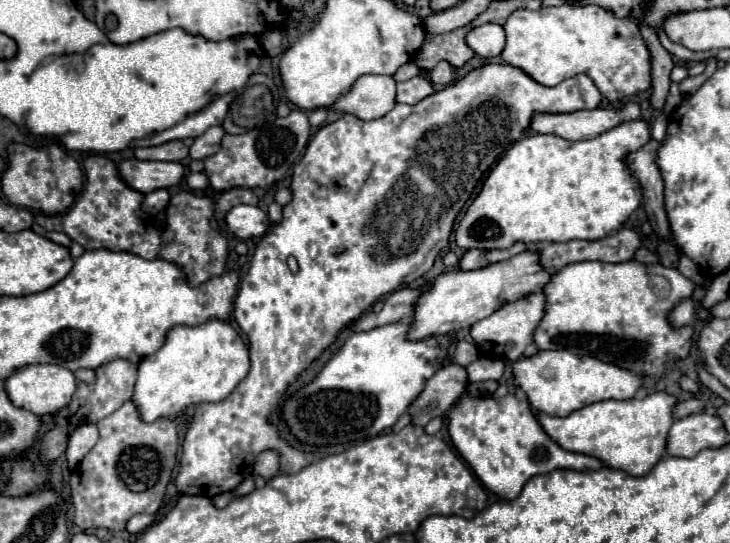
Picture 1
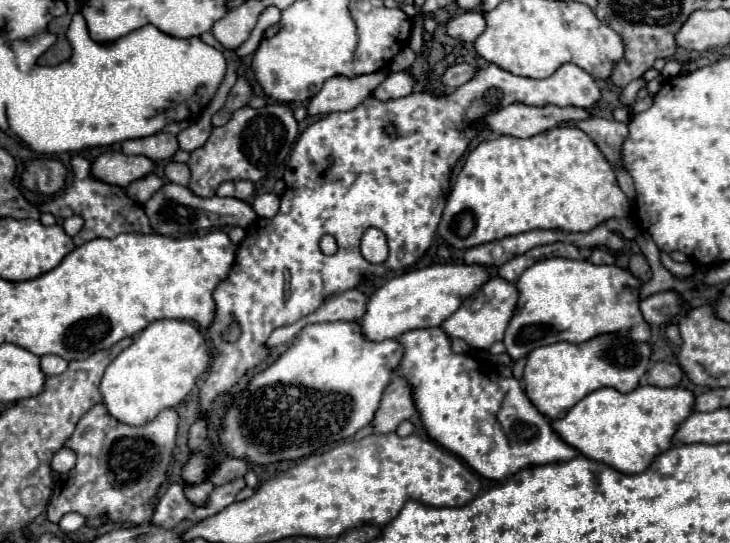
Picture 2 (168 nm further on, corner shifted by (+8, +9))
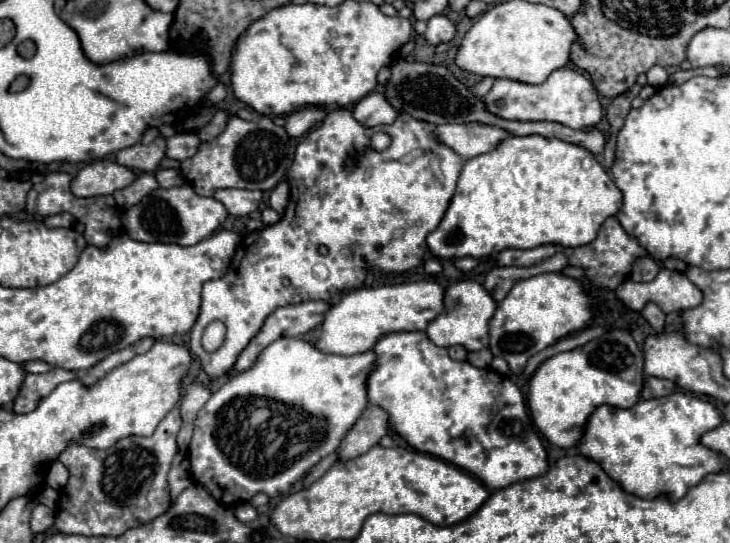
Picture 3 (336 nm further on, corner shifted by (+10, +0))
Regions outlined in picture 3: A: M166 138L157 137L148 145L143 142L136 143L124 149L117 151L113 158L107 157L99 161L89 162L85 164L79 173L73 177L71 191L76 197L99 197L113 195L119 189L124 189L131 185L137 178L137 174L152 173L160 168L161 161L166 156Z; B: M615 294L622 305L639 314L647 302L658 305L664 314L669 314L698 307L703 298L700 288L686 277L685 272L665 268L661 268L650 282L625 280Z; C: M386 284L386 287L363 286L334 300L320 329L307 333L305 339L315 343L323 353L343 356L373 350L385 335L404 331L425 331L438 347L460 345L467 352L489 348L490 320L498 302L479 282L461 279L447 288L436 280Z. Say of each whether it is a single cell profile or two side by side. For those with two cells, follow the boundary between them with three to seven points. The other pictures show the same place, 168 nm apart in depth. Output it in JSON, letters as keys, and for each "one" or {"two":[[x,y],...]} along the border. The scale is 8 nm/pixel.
{"A":{"two":[[112,158],[125,166],[137,173]]},"B":"one","C":{"two":[[446,288],[443,297],[443,309],[427,325],[425,330]]}}

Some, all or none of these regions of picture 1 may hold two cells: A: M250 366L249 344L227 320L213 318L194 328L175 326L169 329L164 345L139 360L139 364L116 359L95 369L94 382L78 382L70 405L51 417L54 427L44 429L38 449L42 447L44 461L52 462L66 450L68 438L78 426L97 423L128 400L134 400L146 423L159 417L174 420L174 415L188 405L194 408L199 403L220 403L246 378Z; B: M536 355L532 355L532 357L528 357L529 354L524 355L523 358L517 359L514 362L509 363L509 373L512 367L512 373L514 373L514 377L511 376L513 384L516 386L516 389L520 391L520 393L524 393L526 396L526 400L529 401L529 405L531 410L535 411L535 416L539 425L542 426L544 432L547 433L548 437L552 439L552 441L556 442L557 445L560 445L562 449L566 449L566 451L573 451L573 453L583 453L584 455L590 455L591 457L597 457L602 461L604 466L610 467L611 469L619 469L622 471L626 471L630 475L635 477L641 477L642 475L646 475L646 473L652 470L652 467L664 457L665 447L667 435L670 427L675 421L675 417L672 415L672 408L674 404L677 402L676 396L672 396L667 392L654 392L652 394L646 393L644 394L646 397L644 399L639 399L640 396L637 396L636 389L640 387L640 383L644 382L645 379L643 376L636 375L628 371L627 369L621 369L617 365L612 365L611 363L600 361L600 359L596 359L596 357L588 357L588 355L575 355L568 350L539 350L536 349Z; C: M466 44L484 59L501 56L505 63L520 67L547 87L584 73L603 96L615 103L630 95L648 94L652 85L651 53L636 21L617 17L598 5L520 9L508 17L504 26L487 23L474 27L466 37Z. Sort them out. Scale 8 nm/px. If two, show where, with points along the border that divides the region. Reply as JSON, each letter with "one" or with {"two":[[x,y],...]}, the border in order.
{"A":{"two":[[137,364],[135,382],[131,399]]},"B":{"two":[[636,396],[620,400],[598,400],[572,410],[564,416],[535,412]]},"C":{"two":[[504,26],[505,44],[500,53],[501,55]]}}

